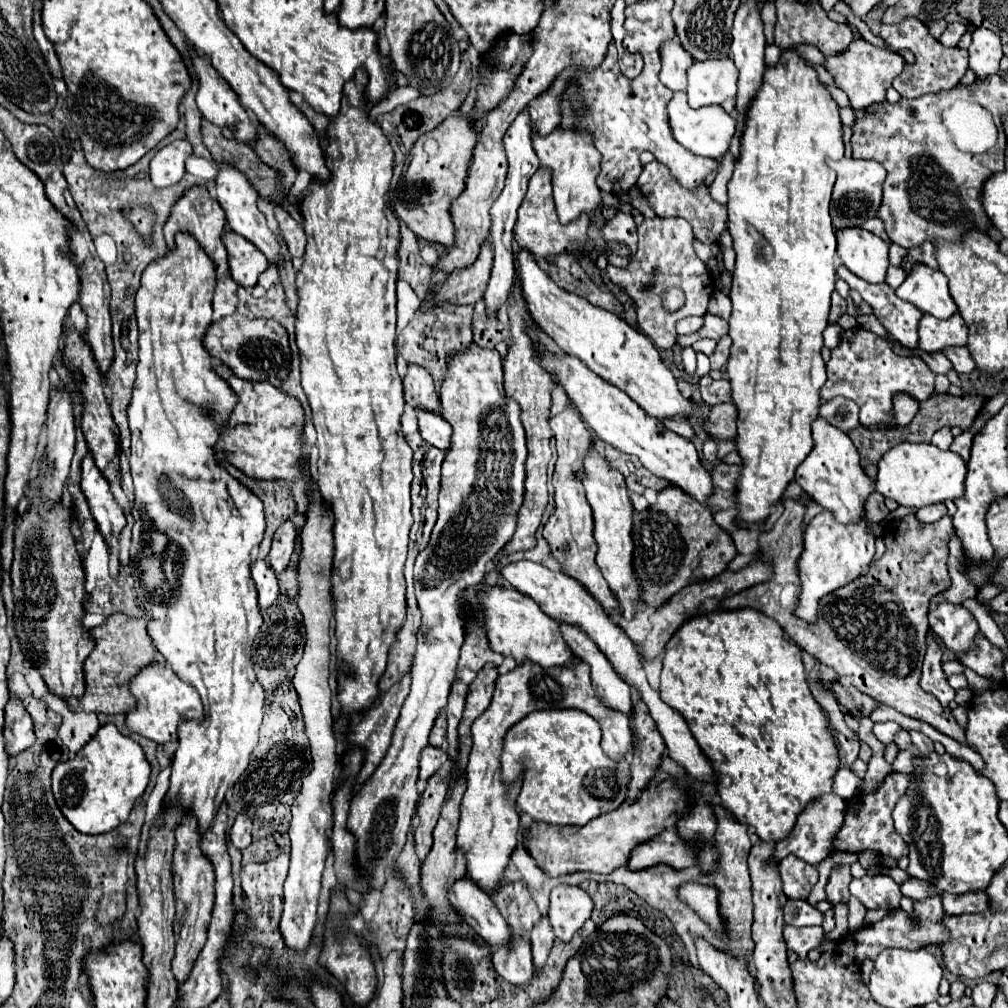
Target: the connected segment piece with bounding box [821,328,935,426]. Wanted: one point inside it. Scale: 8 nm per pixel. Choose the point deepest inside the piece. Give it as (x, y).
(863, 368)

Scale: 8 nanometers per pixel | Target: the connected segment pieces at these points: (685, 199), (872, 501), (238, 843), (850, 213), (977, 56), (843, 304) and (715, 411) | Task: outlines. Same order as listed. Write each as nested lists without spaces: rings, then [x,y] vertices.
[[[649,162],[647,166],[643,166],[643,172],[637,180],[637,186],[641,190],[641,194],[649,200],[653,212],[657,216],[681,216],[685,218],[691,228],[693,234],[699,242],[703,244],[713,244],[717,240],[717,236],[727,228],[727,208],[717,204],[707,188],[697,188],[697,190],[689,190],[683,188],[669,172],[667,166],[663,166],[661,162]]]
[[[877,492],[871,494],[871,498],[867,500],[867,518],[874,523],[878,523],[885,519],[888,513],[889,510],[885,508],[883,496],[879,496]]]
[[[243,814],[235,818],[235,824],[229,830],[229,840],[237,850],[243,850],[251,844],[251,820]]]
[[[843,158],[837,162],[829,162],[829,166],[837,172],[833,196],[831,196],[831,220],[835,230],[861,226],[865,220],[875,216],[875,210],[879,208],[881,196],[883,196],[883,182],[885,182],[885,170],[875,160],[855,160],[855,158]]]
[[[977,28],[969,46],[969,70],[973,70],[975,80],[981,82],[991,74],[997,74],[1001,56],[1003,52],[999,36],[987,28]]]
[[[833,292],[831,296],[831,309],[829,322],[831,324],[835,324],[843,314],[847,312],[847,300],[845,298],[841,298],[837,292]]]
[[[715,404],[709,414],[703,418],[703,428],[711,438],[733,440],[737,428],[737,410],[735,404]]]

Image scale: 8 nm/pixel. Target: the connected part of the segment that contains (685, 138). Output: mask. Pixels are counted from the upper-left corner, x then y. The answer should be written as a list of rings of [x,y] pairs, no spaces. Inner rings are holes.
[[[679,92],[679,94],[673,94],[673,98],[669,100],[667,116],[669,116],[673,138],[683,148],[705,158],[719,158],[721,154],[727,152],[727,146],[731,142],[731,132],[735,132],[735,118],[731,118],[721,106],[703,106],[703,108],[693,110],[687,104],[687,94]]]

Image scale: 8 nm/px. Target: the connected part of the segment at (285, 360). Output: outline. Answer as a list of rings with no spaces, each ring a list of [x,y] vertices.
[[[231,314],[227,318],[211,322],[203,336],[203,346],[209,354],[231,366],[239,378],[251,380],[267,380],[269,376],[275,380],[283,380],[289,374],[291,350],[287,342],[287,332],[279,324],[271,324],[269,320],[249,320],[241,314]]]

